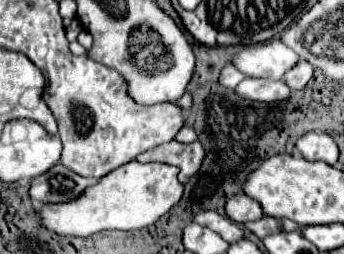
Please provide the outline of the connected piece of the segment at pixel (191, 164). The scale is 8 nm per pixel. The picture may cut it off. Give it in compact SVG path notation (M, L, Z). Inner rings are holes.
M176 140L162 144L158 148L152 148L148 152L142 152L136 160L138 162L164 162L180 168L180 182L186 184L192 174L198 172L204 158L204 148L200 142L192 144L180 144Z

